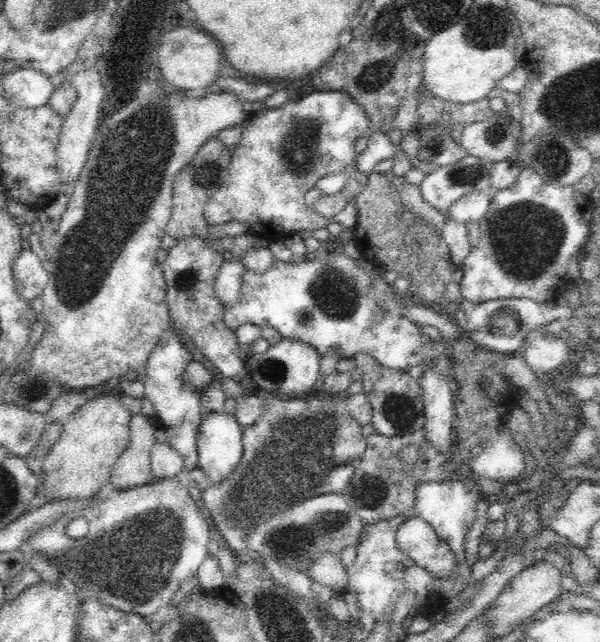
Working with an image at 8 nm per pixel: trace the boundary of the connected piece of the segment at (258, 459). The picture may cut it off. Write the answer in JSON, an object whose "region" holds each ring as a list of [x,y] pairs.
{"region":[[[310,390],[300,398],[266,398],[266,407],[260,420],[244,427],[242,442],[244,452],[242,460],[228,478],[228,482],[211,484],[203,491],[202,508],[207,516],[212,514],[216,528],[224,536],[222,542],[229,544],[235,558],[245,560],[249,550],[245,543],[245,534],[249,528],[269,517],[270,514],[292,506],[294,502],[304,502],[306,498],[318,494],[338,493],[348,484],[356,467],[360,464],[367,444],[362,435],[362,425],[352,416],[346,407],[346,397],[340,394],[323,394]]]}

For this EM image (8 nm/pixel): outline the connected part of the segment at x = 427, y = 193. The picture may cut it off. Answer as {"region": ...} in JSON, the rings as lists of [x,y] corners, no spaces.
{"region":[[[467,155],[458,163],[430,170],[419,185],[423,198],[442,214],[458,198],[472,192],[492,191],[492,170],[495,163]]]}

